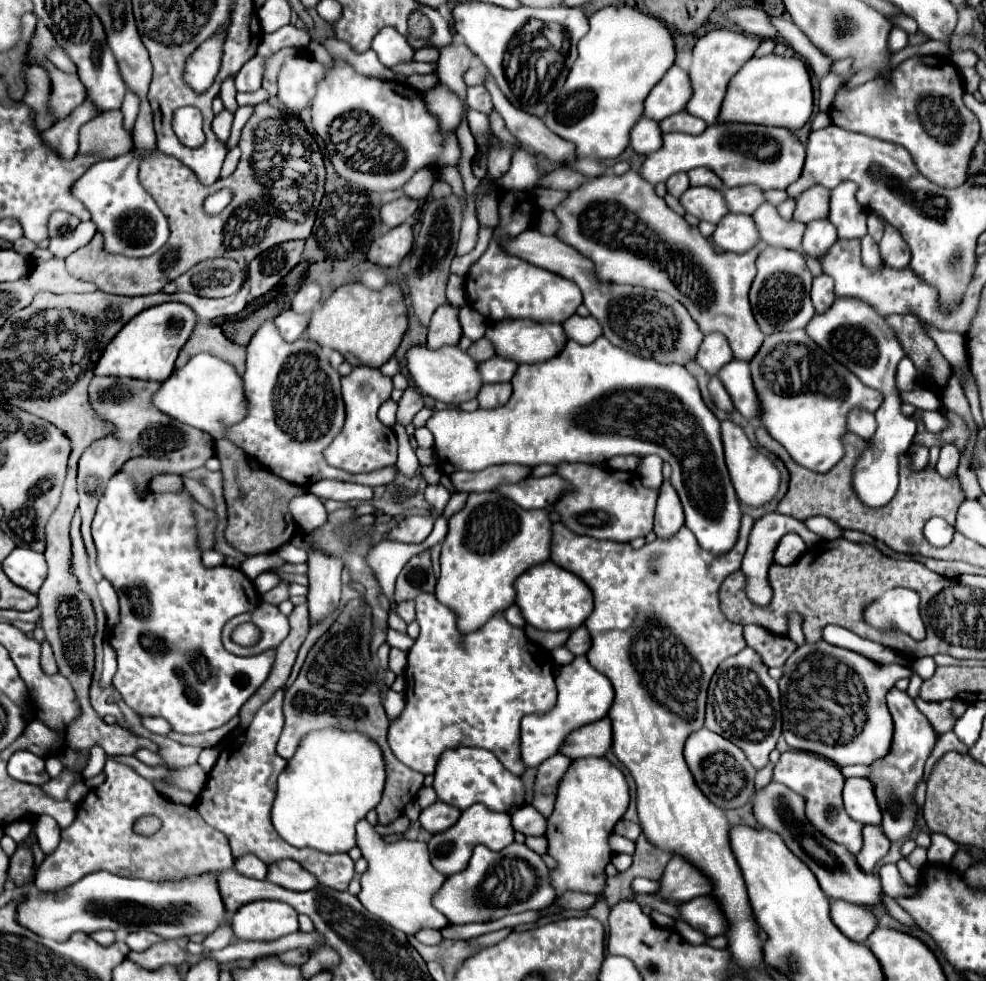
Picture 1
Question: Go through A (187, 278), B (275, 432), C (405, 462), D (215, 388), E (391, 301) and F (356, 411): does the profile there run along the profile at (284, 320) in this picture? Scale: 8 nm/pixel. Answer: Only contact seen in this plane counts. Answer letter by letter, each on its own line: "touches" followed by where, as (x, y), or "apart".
A: apart
B: touches (283, 336)
C: apart
D: apart
E: touches (308, 324)
F: apart

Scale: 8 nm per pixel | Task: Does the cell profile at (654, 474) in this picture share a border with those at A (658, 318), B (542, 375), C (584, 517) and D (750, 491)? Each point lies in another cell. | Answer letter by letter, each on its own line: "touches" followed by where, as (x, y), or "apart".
A: apart
B: touches (654, 454)
C: touches (643, 484)
D: apart

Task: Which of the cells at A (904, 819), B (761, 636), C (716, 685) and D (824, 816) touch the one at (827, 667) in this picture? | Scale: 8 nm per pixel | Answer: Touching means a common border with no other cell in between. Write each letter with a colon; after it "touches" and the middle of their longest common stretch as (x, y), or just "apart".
A: touches (893, 725)
B: touches (788, 658)
C: touches (781, 707)
D: touches (819, 755)

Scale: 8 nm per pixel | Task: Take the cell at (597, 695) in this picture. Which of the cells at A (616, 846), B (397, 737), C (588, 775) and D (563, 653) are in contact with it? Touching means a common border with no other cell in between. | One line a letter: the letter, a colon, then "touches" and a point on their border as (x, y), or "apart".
A: apart
B: touches (532, 713)
C: apart
D: touches (568, 663)

